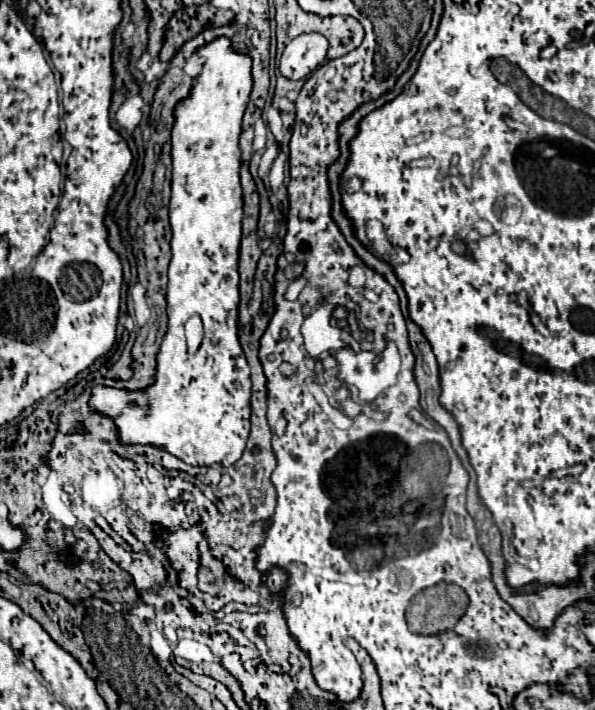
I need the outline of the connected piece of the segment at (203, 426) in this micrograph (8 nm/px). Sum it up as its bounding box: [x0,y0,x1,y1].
[88,36,254,466]

